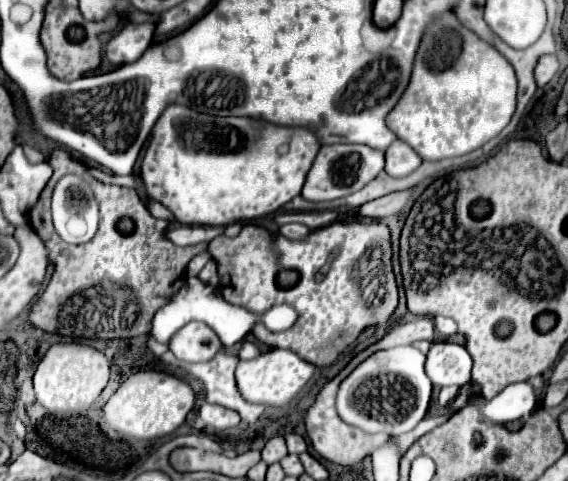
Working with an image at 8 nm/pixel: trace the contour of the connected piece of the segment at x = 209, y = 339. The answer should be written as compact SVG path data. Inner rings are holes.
M189 322L171 338L169 350L175 354L177 360L193 364L209 362L219 350L223 350L223 344L219 342L215 330L211 330L207 324Z

